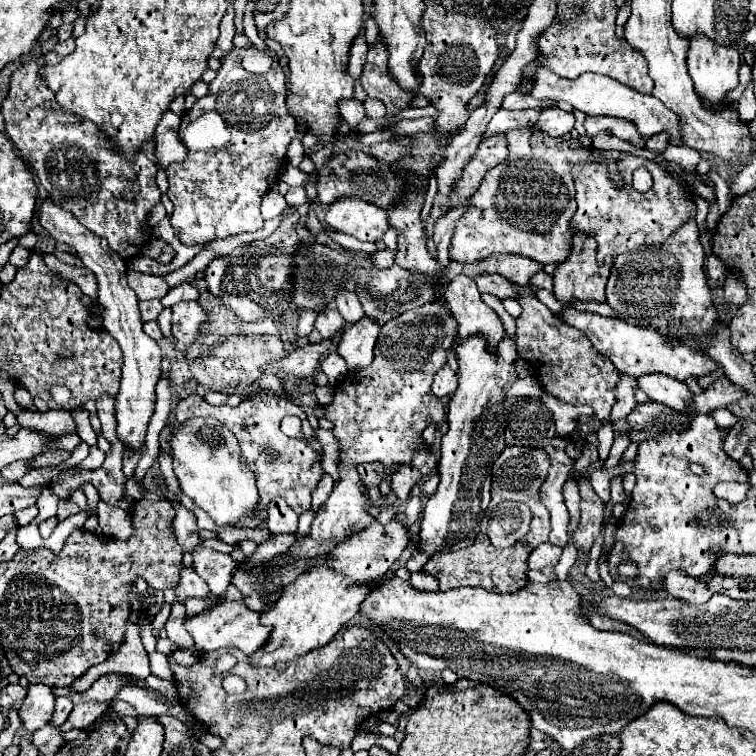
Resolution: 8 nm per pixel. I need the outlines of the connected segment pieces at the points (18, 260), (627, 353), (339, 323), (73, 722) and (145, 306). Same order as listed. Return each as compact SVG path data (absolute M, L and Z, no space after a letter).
M16 247L16 249L12 251L12 255L10 255L10 263L12 263L14 267L24 267L26 261L28 261L28 257L30 257L30 251L28 251L26 247Z
M564 309L558 313L558 319L580 329L596 347L596 351L600 351L602 355L606 355L614 367L620 373L628 373L632 377L636 375L644 375L650 371L658 371L658 373L666 373L674 379L684 381L686 377L700 377L706 375L710 371L714 371L718 367L718 363L702 353L696 353L692 349L688 349L686 345L672 345L668 347L664 337L660 337L656 331L648 331L648 329L640 329L636 325L628 325L626 321L620 321L616 317L600 317L596 313L588 313L588 311L576 311L576 309Z
M324 309L316 323L314 323L314 329L324 337L324 339L330 339L332 335L336 335L342 327L346 325L346 321L340 317L340 313L336 313L336 309Z
M78 703L78 705L74 705L68 721L60 727L60 733L66 733L74 727L76 729L86 729L88 725L96 723L104 715L106 709L108 709L106 703Z
M152 299L150 303L140 303L140 313L142 313L142 321L152 321L160 315L162 311L162 303L160 299Z

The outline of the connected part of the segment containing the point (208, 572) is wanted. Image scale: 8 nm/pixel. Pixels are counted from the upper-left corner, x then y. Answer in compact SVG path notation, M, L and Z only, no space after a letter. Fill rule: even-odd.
M198 547L192 555L194 555L194 569L208 583L210 591L214 595L226 593L232 581L232 573L236 571L236 561L232 561L230 555L206 547Z

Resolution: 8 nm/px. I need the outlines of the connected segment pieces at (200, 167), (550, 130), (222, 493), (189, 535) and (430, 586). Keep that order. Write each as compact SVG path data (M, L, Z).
M232 49L228 53L224 53L222 57L222 69L218 71L216 79L209 84L209 93L195 102L190 111L184 115L184 121L180 124L180 139L186 143L188 148L188 159L182 163L172 163L166 169L168 175L168 197L174 203L174 213L172 213L172 227L176 237L184 243L184 245L204 245L210 243L214 239L224 239L224 237L234 237L240 233L250 233L250 231L258 231L264 225L262 213L260 213L260 201L262 195L274 185L276 177L278 177L278 169L282 167L282 163L286 161L286 149L290 145L290 141L298 135L296 131L296 121L292 115L288 115L286 107L284 107L284 97L286 97L286 75L278 63L278 55L276 53L264 53L260 49Z
M550 107L540 113L538 129L548 133L550 137L562 137L574 129L574 113L568 113L560 107Z
M194 417L172 431L170 443L174 473L184 495L188 495L200 509L204 509L218 527L232 527L244 517L258 515L260 493L256 489L256 477L244 461L238 439L230 429L222 427L216 419Z
M180 501L172 503L176 517L174 517L174 529L176 529L176 539L184 551L194 551L194 547L200 543L198 539L198 525L196 517L190 509L186 509Z
M422 571L412 573L410 585L412 585L414 589L420 589L420 591L436 591L436 589L438 589L436 577L432 577L430 573L422 573Z

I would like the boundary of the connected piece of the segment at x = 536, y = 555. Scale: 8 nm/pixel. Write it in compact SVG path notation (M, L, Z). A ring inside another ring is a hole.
M542 543L542 545L538 545L532 553L530 553L530 557L528 557L528 567L530 569L536 569L536 571L542 571L544 567L554 567L556 563L558 563L558 559L560 559L560 553L562 553L562 549L560 547L556 547L556 545L552 545L552 543Z

